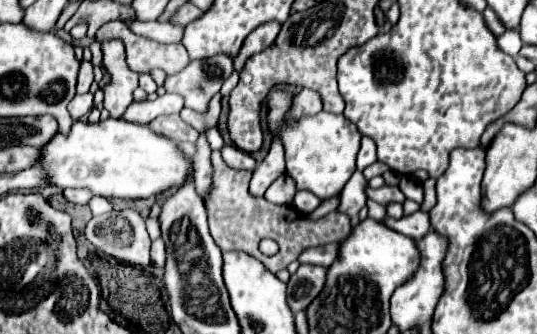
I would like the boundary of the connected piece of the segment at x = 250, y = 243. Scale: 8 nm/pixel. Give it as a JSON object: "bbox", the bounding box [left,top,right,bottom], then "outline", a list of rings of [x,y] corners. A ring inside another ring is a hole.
{"bbox":[204,151,352,273],"outline":[[[212,151],[212,185],[210,185],[210,193],[204,199],[204,205],[208,211],[210,233],[222,251],[242,249],[250,253],[252,257],[258,257],[266,265],[266,269],[276,273],[280,269],[286,269],[294,259],[298,259],[298,255],[304,249],[314,245],[334,243],[334,241],[338,243],[350,233],[352,229],[350,217],[340,211],[328,213],[320,217],[318,221],[312,221],[308,219],[308,215],[298,213],[292,205],[274,205],[266,201],[264,197],[254,197],[248,191],[250,177],[252,177],[252,171],[234,171],[222,161],[220,151]],[[264,237],[278,241],[280,251],[276,255],[266,257],[264,253],[260,253],[258,243]]]}

